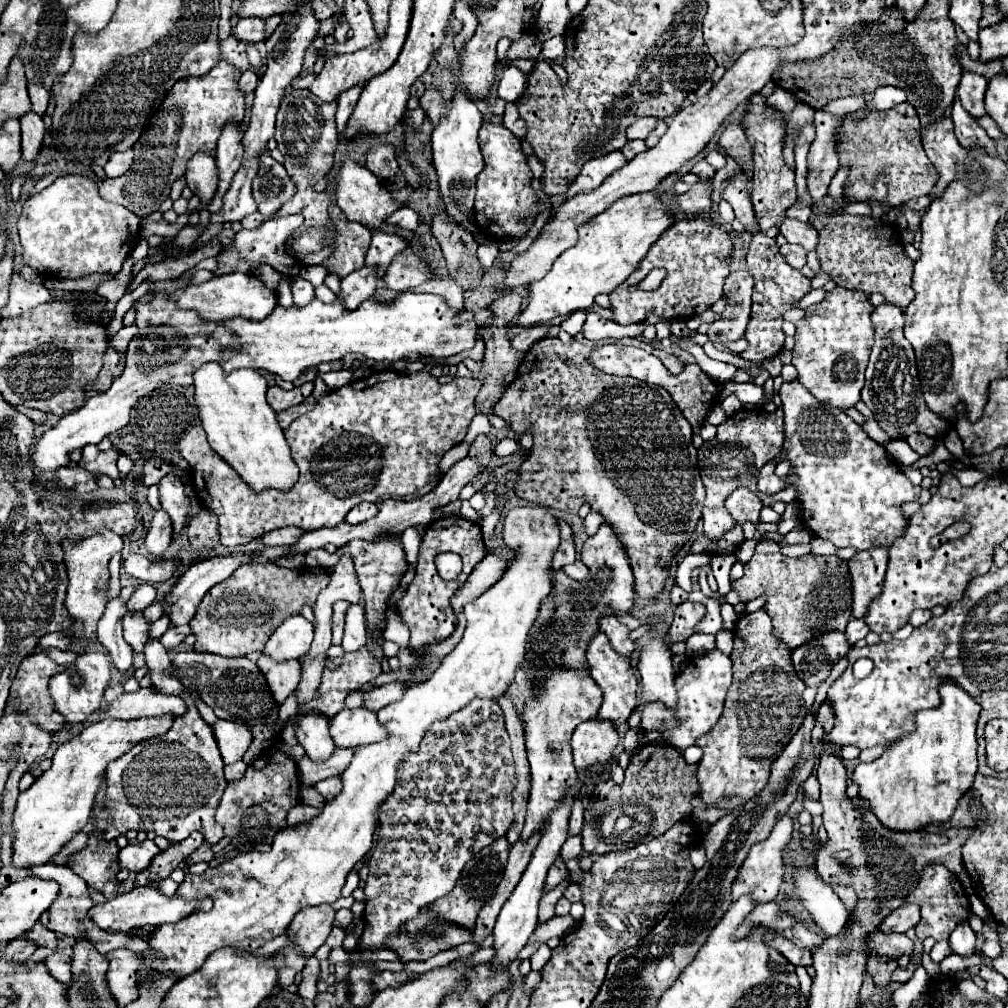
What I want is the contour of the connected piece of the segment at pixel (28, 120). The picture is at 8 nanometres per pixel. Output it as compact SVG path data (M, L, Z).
M28 111L20 117L20 125L22 125L22 159L32 161L42 145L44 121L38 113Z

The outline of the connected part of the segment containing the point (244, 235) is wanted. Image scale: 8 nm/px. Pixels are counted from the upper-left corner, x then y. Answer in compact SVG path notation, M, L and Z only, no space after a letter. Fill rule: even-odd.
M300 213L296 215L286 215L286 217L278 217L278 219L268 219L264 223L260 223L256 229L242 229L236 233L234 237L234 245L226 251L222 251L218 255L218 261L220 261L220 267L218 267L218 275L224 275L224 273L232 273L232 271L246 271L248 267L256 267L258 263L268 263L270 267L274 267L276 271L280 271L284 277L296 277L298 271L300 271L300 263L286 251L284 243L286 239L304 223L304 217Z

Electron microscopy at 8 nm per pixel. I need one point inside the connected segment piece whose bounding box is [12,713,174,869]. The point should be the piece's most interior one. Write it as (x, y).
(57, 806)

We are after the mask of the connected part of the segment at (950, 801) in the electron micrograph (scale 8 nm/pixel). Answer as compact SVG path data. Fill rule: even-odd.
M944 679L940 685L940 699L942 703L934 709L922 709L914 715L914 731L898 737L884 749L884 753L874 759L872 763L860 763L854 773L852 781L860 785L860 797L870 801L872 813L888 825L888 829L906 831L906 829L920 829L928 823L942 823L948 821L956 809L956 801L960 793L970 789L972 775L976 775L978 761L976 761L976 721L982 707L952 679Z

